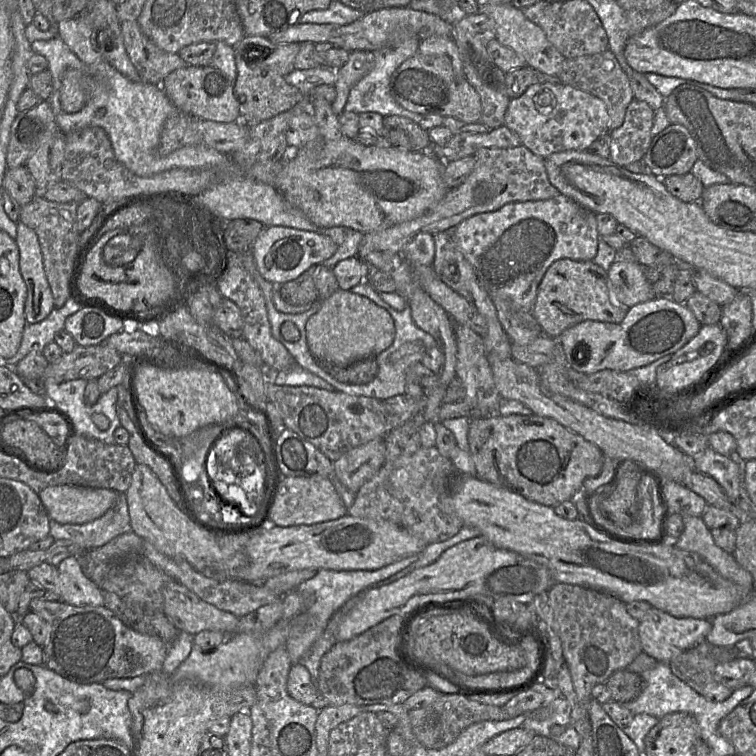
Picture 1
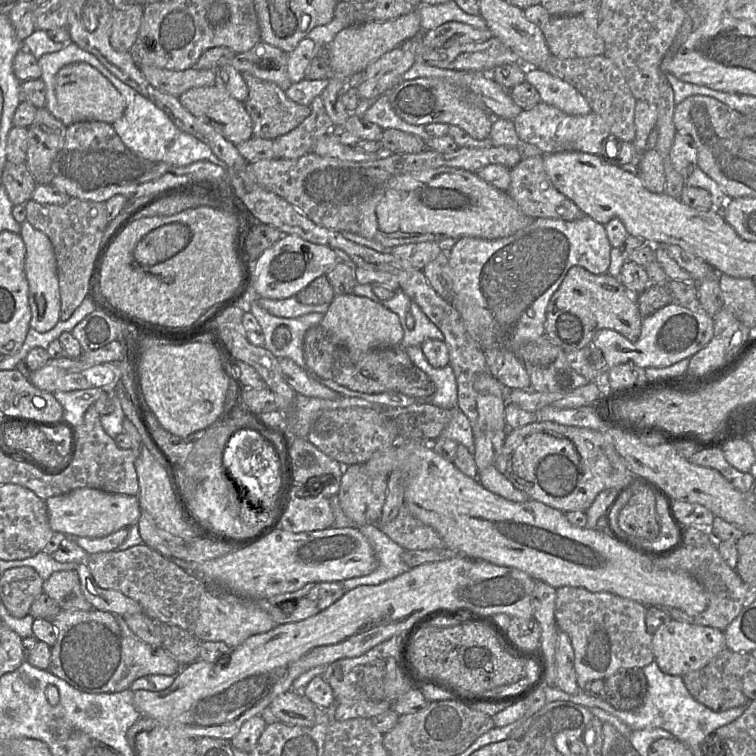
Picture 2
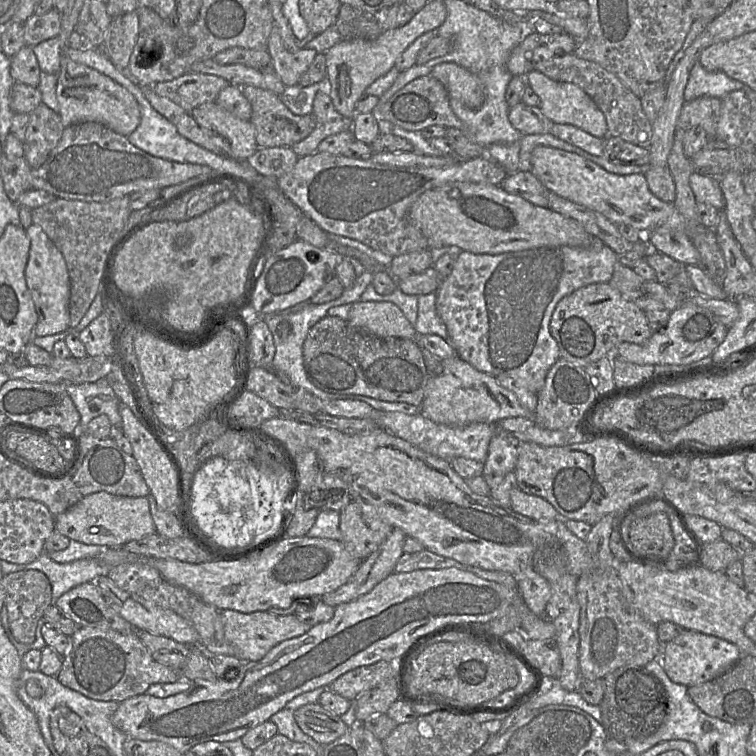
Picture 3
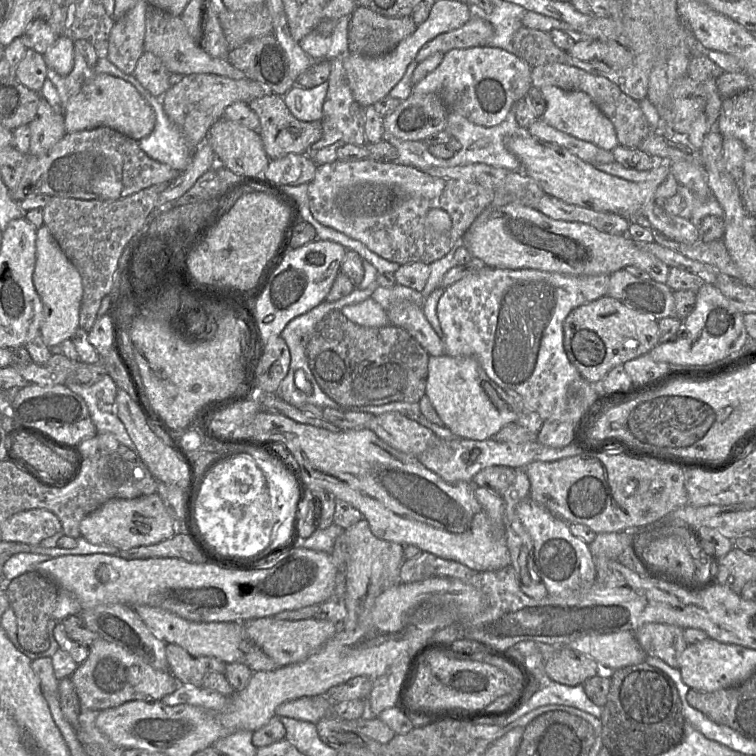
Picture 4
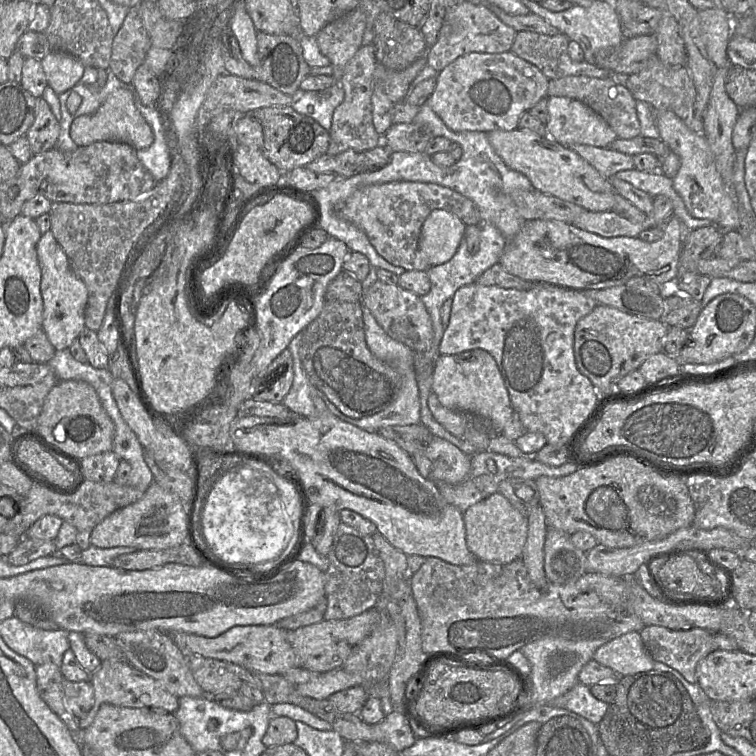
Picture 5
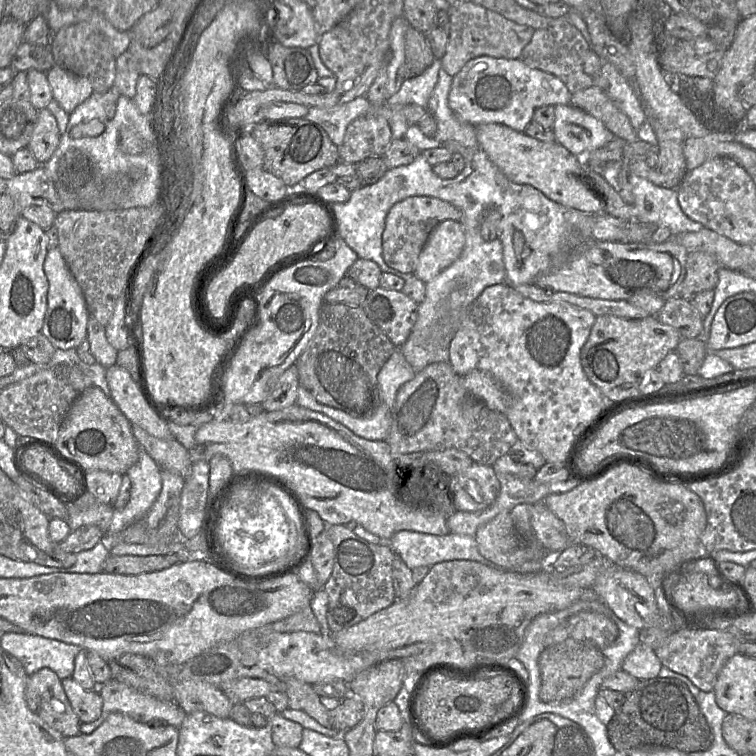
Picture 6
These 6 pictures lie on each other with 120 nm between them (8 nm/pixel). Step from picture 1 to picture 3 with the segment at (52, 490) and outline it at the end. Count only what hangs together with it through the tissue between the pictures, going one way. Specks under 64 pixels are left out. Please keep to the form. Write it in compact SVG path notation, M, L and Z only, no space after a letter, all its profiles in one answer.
M105 491L87 495L55 516L55 530L70 540L108 547L121 547L156 533L147 497L118 496Z

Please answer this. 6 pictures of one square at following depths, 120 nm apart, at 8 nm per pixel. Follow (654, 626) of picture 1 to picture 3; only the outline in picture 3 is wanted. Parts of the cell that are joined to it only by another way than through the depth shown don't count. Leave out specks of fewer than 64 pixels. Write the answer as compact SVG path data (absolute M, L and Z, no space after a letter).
M685 629L673 640L663 643L661 662L673 682L690 687L717 678L741 657L742 653L735 644L716 636Z

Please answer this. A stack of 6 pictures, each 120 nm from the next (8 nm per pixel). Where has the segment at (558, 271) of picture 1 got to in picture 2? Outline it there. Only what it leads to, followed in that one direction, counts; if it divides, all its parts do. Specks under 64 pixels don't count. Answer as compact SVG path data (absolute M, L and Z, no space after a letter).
M573 266L548 303L545 334L564 352L572 352L590 345L595 334L602 329L614 330L630 341L636 341L641 333L642 319L637 297L623 286L618 277L607 273L596 275Z

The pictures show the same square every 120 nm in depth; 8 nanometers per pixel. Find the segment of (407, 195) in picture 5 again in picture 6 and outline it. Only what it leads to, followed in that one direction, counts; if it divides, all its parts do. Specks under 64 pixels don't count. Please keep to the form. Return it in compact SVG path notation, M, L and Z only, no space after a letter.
M412 196L395 203L385 219L382 255L388 266L403 273L414 273L419 255L432 230L445 220L459 221L462 212L452 204L428 196Z

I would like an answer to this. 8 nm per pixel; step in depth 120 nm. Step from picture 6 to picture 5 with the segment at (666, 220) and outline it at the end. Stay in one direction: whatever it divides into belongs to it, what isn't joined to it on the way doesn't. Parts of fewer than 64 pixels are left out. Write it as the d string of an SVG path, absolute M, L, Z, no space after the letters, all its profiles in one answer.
M623 170L617 172L614 177L630 183L634 187L646 192L653 199L658 195L667 197L673 206L673 215L678 217L686 231L693 231L697 228L715 225L708 219L692 217L682 200L673 187L672 179L660 171L642 172L638 170Z

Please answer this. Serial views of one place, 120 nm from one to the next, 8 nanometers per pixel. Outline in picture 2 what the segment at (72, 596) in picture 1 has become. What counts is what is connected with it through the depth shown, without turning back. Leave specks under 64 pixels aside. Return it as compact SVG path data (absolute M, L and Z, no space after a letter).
M80 562L75 571L79 576L81 591L94 609L114 613L121 617L143 613L141 605L135 600L119 591L99 587L85 562Z

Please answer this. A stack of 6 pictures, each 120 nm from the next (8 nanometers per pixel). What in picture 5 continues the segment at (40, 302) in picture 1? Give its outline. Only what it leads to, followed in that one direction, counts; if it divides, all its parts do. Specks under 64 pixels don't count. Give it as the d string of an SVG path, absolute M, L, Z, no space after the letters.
M51 231L43 233L37 244L37 258L41 269L40 291L43 298L42 330L56 351L67 349L85 328L85 308L88 291L74 272L70 262Z

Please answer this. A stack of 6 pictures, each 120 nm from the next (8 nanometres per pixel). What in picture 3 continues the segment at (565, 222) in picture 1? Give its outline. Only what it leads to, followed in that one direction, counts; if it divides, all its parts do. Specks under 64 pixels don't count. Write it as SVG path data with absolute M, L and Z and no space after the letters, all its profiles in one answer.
M595 239L590 247L541 247L516 252L507 252L496 255L475 254L468 251L459 251L456 262L450 274L445 277L436 291L436 310L439 318L444 323L448 340L455 350L455 355L463 361L471 364L477 370L492 377L505 376L513 379L515 383L534 393L535 395L542 389L550 368L561 357L556 340L550 332L550 321L553 311L558 302L575 290L594 283L609 283L615 264L618 262L618 255L600 239Z

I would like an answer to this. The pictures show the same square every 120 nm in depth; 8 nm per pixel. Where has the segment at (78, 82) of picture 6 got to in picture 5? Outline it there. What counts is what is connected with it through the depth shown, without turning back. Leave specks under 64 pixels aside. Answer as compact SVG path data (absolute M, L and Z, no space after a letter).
M51 50L41 64L50 86L57 95L72 90L82 79L85 66L75 57Z

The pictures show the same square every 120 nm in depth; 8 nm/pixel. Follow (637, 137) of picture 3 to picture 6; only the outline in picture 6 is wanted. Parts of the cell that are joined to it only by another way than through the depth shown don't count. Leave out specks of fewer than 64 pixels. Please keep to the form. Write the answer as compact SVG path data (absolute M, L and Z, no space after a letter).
M597 85L573 93L571 104L600 120L614 137L626 141L637 140L637 132L632 127L629 118Z

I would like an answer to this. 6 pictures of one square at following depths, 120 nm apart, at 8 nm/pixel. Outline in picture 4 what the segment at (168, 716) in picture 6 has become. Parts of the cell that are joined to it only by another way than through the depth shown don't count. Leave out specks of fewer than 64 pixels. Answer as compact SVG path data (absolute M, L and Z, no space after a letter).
M98 637L88 647L88 657L69 677L78 694L81 707L102 711L125 702L162 701L180 684L169 671L161 671L145 663L122 647Z

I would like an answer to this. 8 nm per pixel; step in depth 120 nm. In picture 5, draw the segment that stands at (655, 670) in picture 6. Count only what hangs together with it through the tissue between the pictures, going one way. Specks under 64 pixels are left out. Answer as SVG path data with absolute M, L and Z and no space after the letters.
M629 632L609 640L595 651L593 659L619 676L655 669L654 659L643 644L639 632Z

